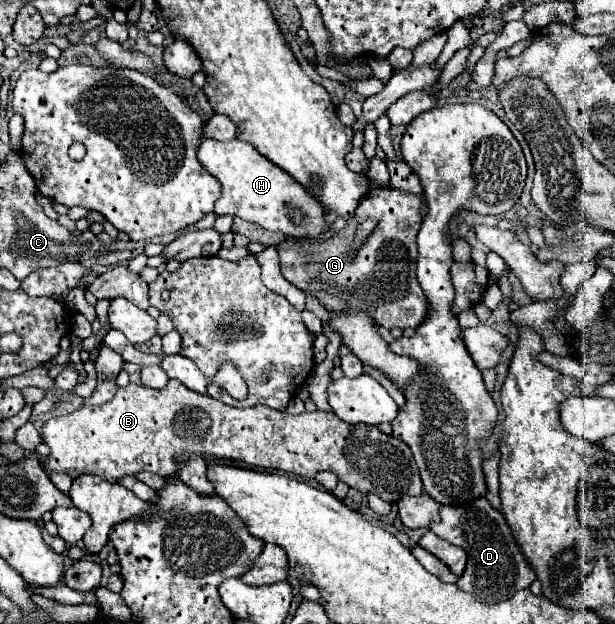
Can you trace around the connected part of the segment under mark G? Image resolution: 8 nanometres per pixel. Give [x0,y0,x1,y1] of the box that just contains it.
[279,187,429,329]

